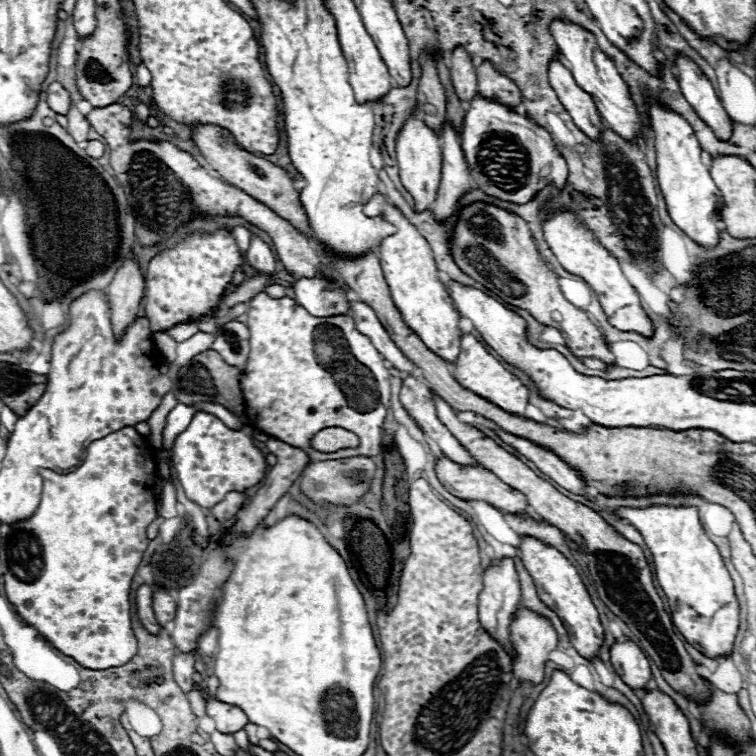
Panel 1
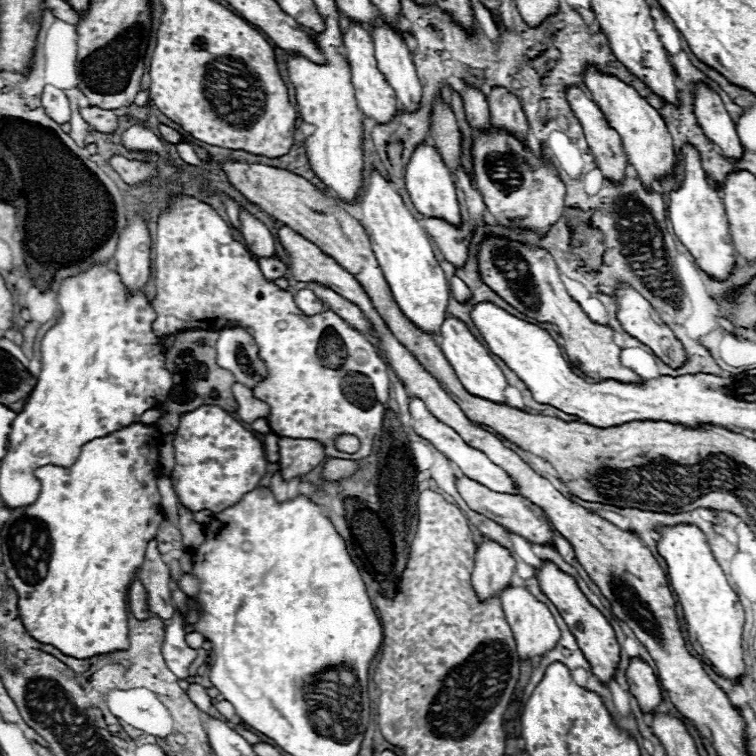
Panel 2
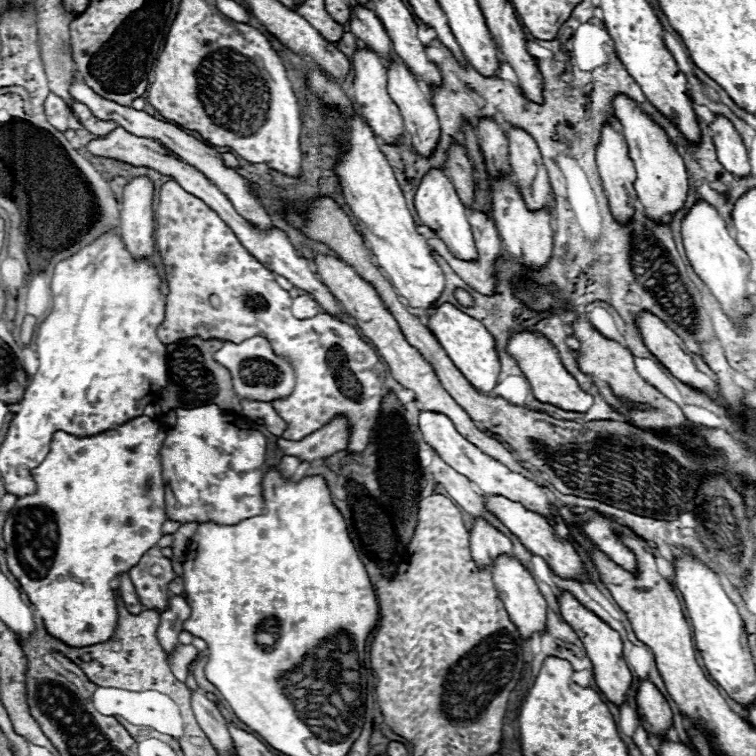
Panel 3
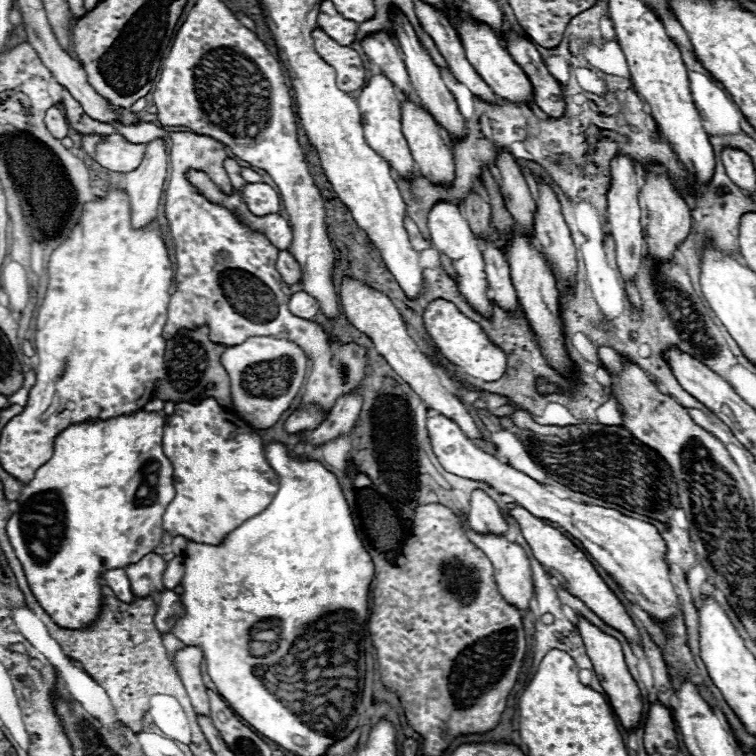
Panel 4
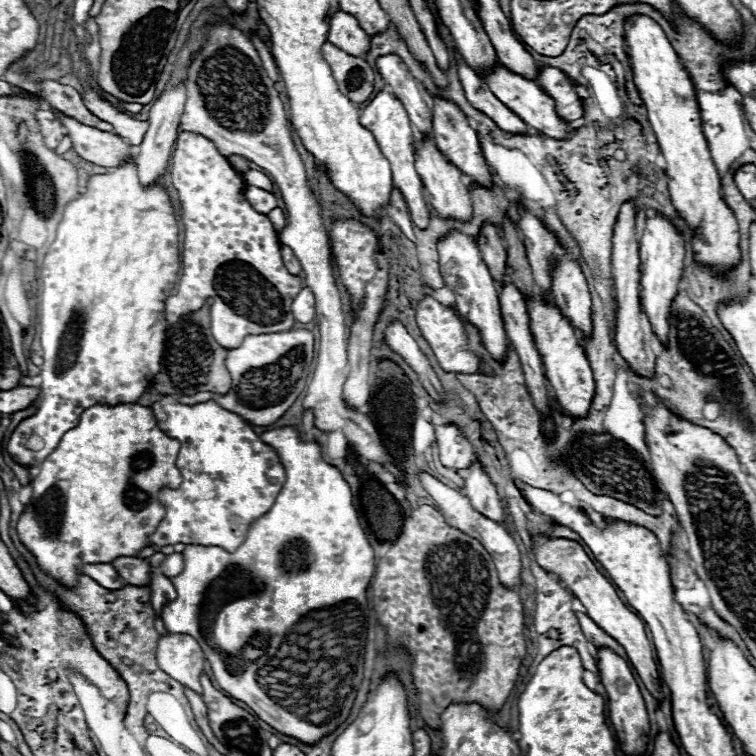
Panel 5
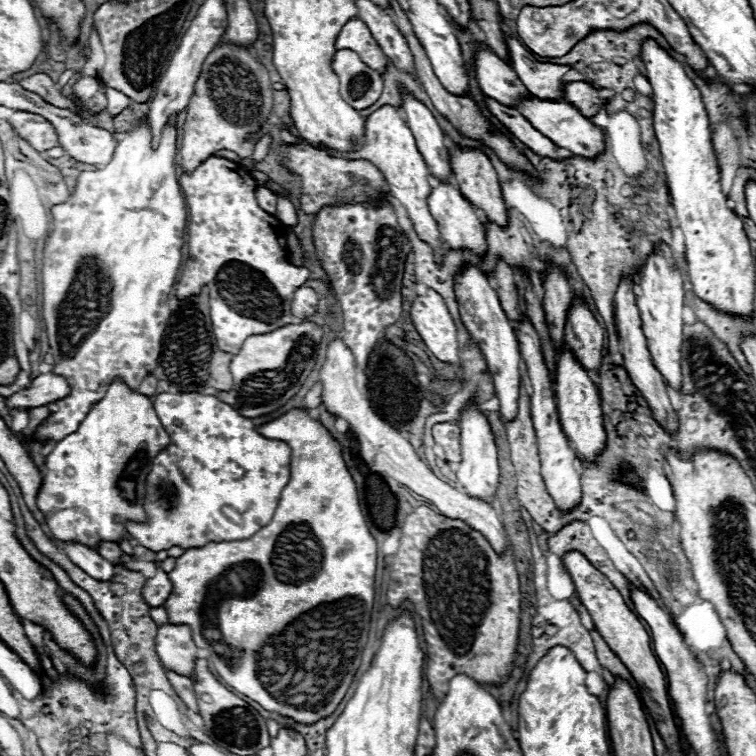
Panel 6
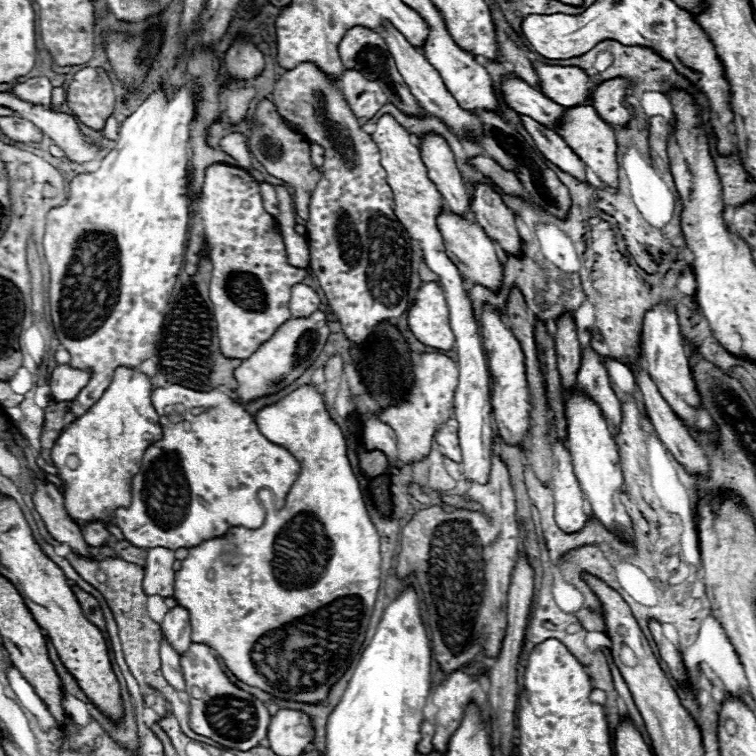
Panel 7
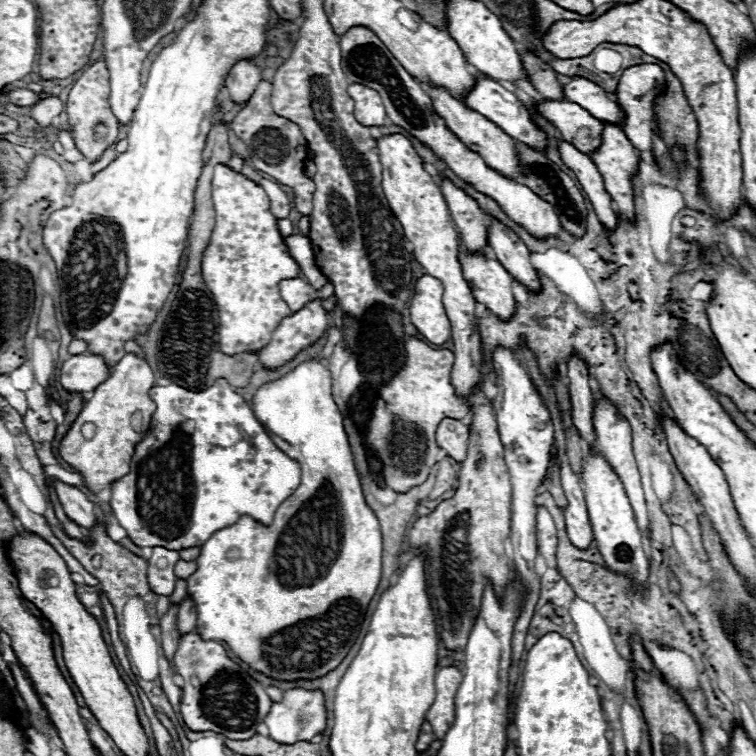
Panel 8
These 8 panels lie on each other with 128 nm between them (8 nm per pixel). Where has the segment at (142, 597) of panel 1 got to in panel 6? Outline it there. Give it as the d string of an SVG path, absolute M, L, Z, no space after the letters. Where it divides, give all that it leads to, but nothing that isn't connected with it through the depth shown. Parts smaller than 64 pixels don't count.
M56 542L58 548L64 550L64 554L82 570L86 570L86 574L90 574L92 578L98 578L100 582L108 582L110 578L114 578L114 574L118 572L116 566L112 566L108 560L104 560L98 552L82 546L82 544L62 544Z

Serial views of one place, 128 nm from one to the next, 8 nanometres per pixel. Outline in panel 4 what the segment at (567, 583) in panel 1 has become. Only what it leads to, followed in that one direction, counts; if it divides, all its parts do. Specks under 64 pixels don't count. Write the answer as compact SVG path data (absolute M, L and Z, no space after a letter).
M578 616L576 626L578 626L578 634L582 634L582 640L586 642L586 654L594 664L594 672L598 676L598 682L604 688L608 704L612 706L616 718L620 720L620 724L624 728L636 726L640 722L640 718L642 718L642 696L640 696L640 690L638 690L636 682L634 682L634 678L630 676L630 672L626 668L624 654L622 654L622 644L614 636L604 634L600 628L590 624L584 616Z

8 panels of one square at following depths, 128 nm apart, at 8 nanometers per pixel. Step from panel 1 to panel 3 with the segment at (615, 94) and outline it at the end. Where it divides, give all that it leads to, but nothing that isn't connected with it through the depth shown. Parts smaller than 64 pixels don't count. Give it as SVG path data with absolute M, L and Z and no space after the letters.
M618 94L612 100L612 108L622 128L622 136L628 142L630 158L634 160L636 168L634 188L644 212L654 220L660 220L664 214L674 214L678 208L684 206L688 194L688 174L682 156L670 142L668 134L648 114L644 114L632 98L628 98L626 94Z

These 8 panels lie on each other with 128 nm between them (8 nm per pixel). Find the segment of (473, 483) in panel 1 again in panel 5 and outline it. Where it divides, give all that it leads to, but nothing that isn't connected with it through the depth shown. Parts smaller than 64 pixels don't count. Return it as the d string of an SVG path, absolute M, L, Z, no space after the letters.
M538 534L534 540L532 540L532 550L534 550L534 556L536 556L536 562L548 570L548 572L554 572L560 576L560 580L566 584L568 590L572 590L572 594L584 604L586 608L586 614L606 632L610 634L612 638L616 638L626 654L628 654L628 660L630 664L638 670L638 676L642 678L644 686L652 692L652 696L656 700L662 700L662 692L660 692L660 684L662 684L662 678L658 674L658 666L652 658L652 644L646 636L646 630L644 630L644 622L626 608L626 604L620 600L616 588L598 572L598 568L594 566L594 562L588 558L588 554L584 552L584 548L574 542L574 540L566 540L566 538L548 538L544 534Z

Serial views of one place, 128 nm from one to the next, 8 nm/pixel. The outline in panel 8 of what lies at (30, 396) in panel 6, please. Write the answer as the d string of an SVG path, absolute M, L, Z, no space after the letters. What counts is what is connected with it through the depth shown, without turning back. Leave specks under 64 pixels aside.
M80 354L68 358L60 368L60 384L68 392L90 392L108 378L108 368L100 356Z

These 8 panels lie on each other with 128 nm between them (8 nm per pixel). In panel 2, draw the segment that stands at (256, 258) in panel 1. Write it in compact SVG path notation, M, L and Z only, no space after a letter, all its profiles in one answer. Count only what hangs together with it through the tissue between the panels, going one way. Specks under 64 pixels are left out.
M240 210L240 220L242 220L242 236L246 240L244 246L256 258L270 258L270 254L276 254L272 232L262 222L258 222L246 210Z

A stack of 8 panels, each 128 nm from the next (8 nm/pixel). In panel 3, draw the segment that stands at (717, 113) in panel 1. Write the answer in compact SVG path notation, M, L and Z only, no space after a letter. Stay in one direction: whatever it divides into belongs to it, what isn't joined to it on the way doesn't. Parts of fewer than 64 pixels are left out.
M714 116L714 120L708 124L712 130L712 142L716 146L716 154L720 164L738 176L750 174L750 162L748 162L748 152L738 136L734 124L726 116Z

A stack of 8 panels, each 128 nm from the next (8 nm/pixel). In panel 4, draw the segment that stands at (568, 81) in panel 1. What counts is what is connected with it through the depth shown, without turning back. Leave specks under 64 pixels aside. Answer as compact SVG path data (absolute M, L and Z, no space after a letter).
M620 154L610 160L610 188L608 188L608 230L616 242L616 262L624 280L630 280L638 270L642 258L642 228L640 228L640 204L638 204L638 188L640 178L634 170L634 162Z

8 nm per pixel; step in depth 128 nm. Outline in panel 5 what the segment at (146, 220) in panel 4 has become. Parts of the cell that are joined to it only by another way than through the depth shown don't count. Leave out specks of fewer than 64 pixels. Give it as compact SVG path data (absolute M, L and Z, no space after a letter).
M168 86L162 92L162 96L152 104L152 108L148 112L150 114L150 118L148 118L150 126L148 126L148 130L144 134L142 144L138 146L138 158L136 158L136 170L138 170L138 178L140 178L142 186L162 182L162 178L166 176L166 166L168 166L176 136L178 136L178 122L180 122L182 110L184 110L184 102L186 102L184 86L178 86L178 88Z

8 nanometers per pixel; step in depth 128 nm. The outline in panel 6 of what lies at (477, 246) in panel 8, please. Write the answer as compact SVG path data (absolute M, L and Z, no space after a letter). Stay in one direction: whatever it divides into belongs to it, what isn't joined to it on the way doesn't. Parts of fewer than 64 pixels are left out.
M404 86L398 88L402 90L402 112L406 114L410 130L414 130L422 158L426 158L426 164L436 178L446 180L450 176L450 158L436 118L420 100L414 98L414 94L406 94Z

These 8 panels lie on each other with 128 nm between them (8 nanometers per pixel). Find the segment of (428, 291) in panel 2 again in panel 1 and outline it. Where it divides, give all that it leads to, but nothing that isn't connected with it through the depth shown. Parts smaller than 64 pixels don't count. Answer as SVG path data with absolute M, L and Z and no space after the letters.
M374 196L366 206L364 206L366 216L378 216L382 214L386 220L390 220L400 232L386 236L378 248L378 260L384 270L384 278L390 286L392 300L396 308L400 310L404 322L422 338L422 342L428 346L428 350L434 350L442 360L448 364L456 362L460 354L460 314L454 308L452 298L444 290L440 278L438 278L438 268L432 258L428 242L420 236L416 226L412 226L398 208L394 208L386 196Z

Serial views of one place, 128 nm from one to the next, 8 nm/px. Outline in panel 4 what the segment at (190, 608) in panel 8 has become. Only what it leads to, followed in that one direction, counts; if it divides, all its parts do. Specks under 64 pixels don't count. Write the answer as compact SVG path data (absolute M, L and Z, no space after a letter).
M186 646L184 650L178 650L172 664L178 670L186 692L190 696L190 702L194 706L194 712L198 716L212 716L208 696L206 696L206 686L200 676L200 662L202 662L202 648L200 646Z

